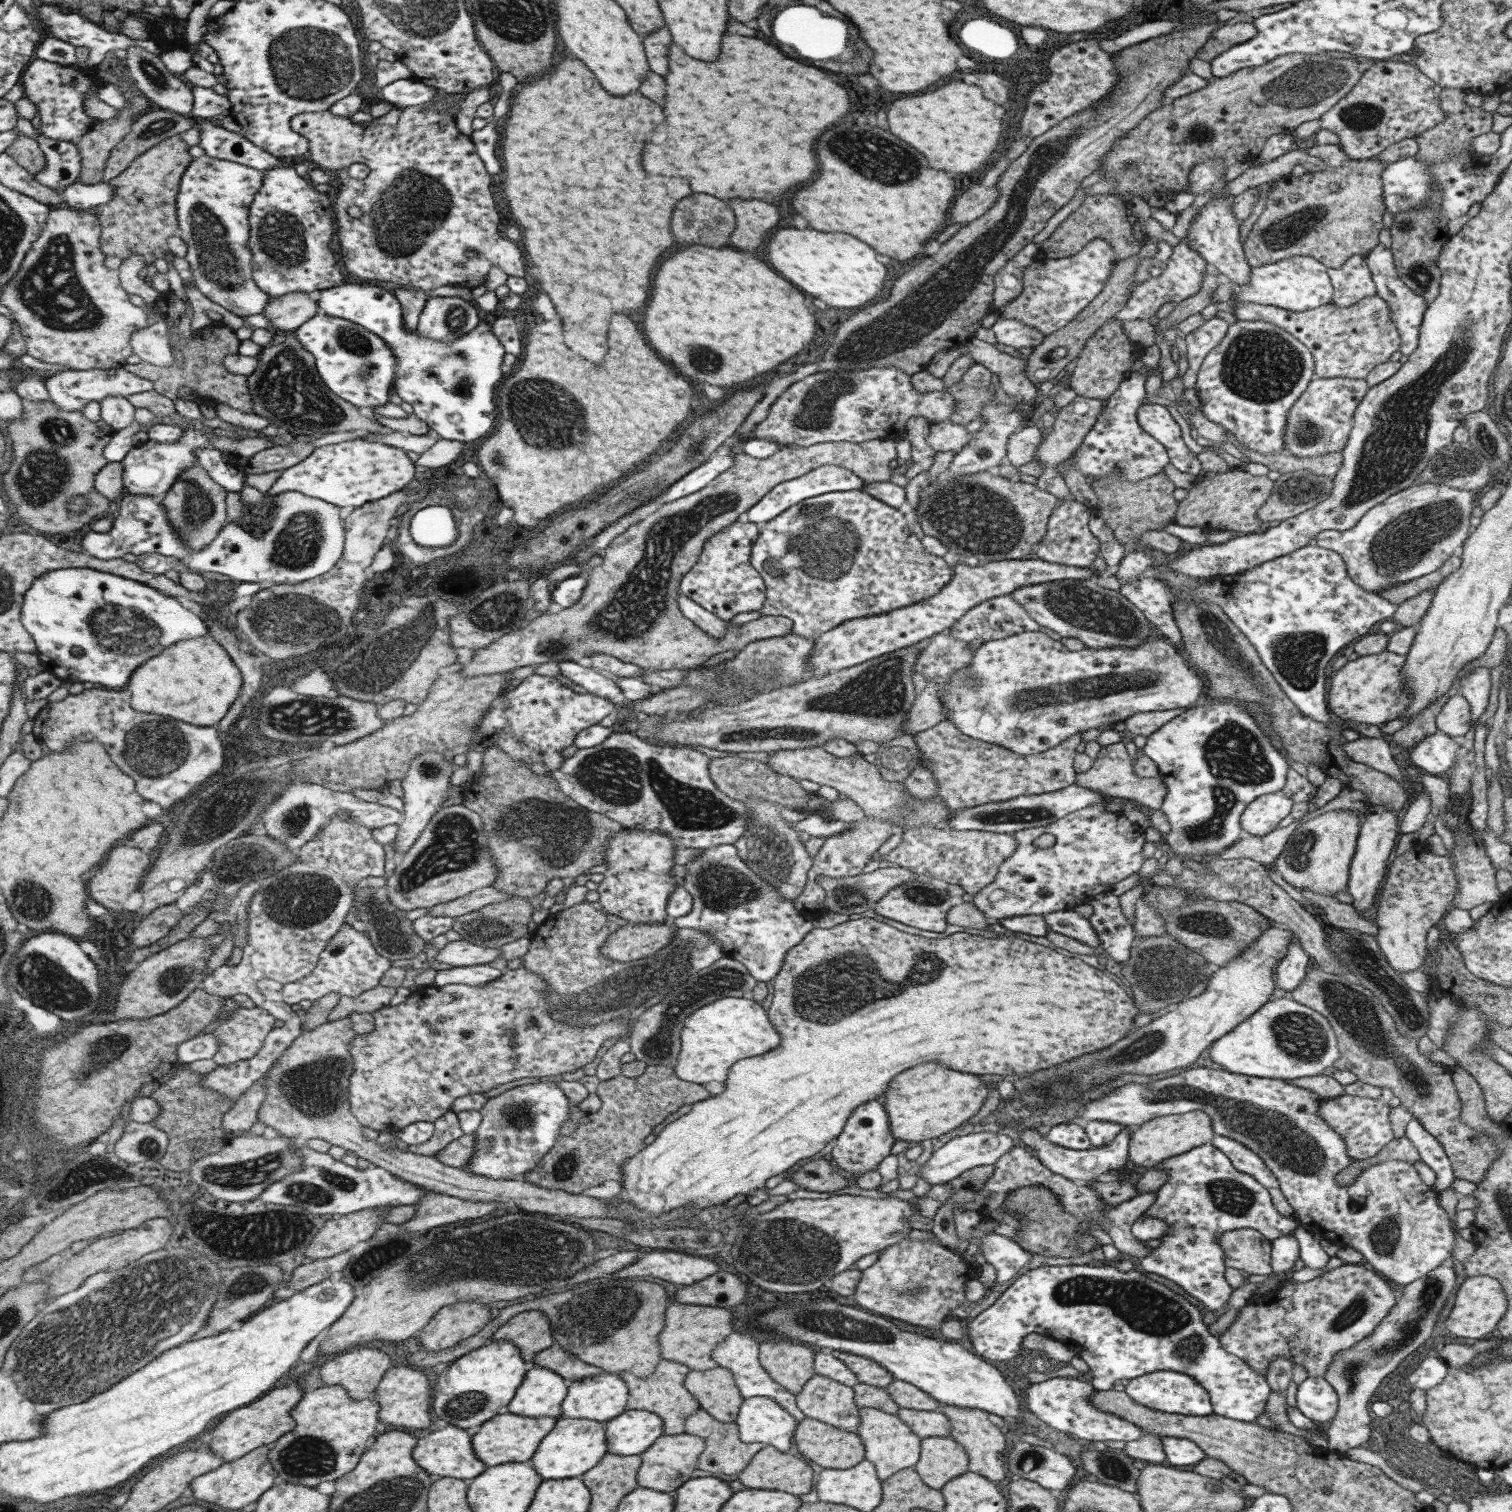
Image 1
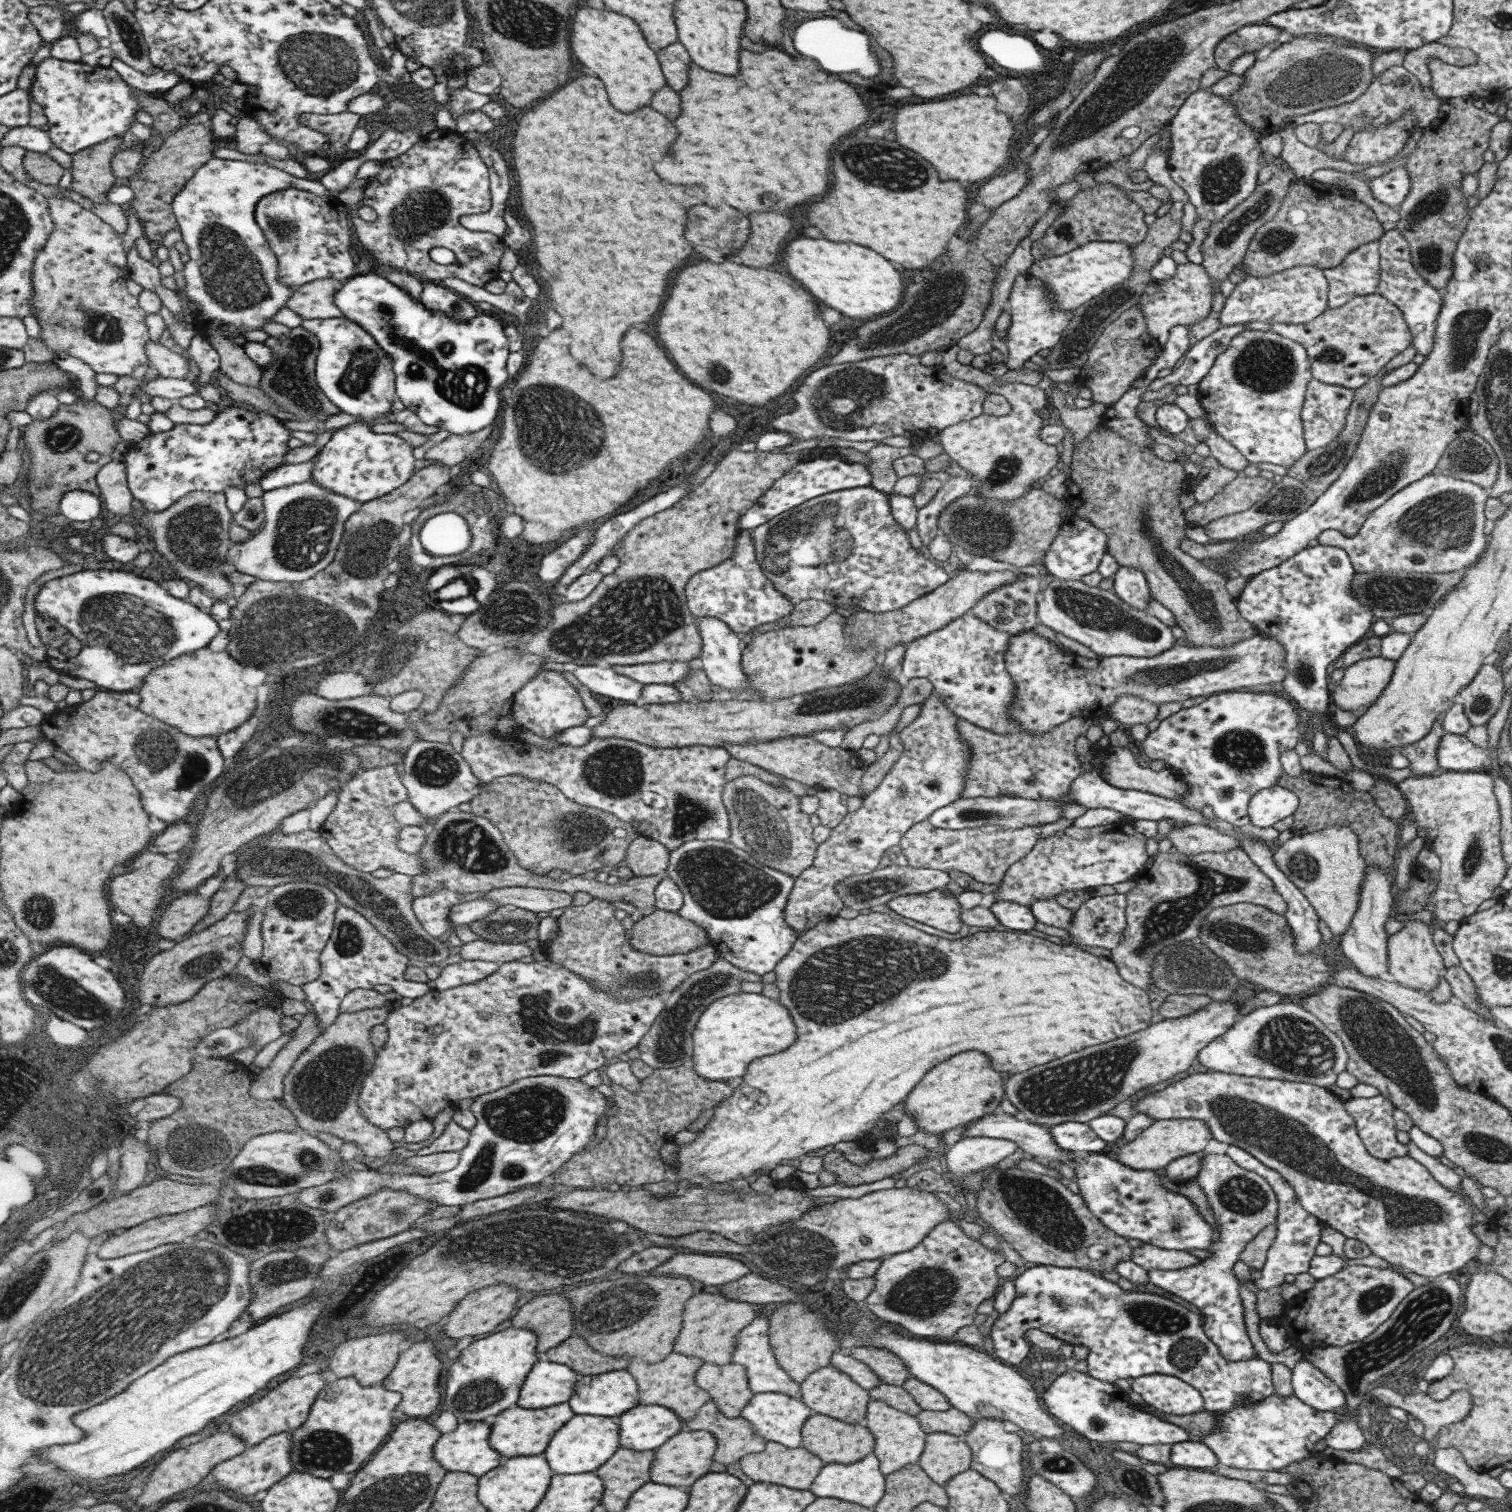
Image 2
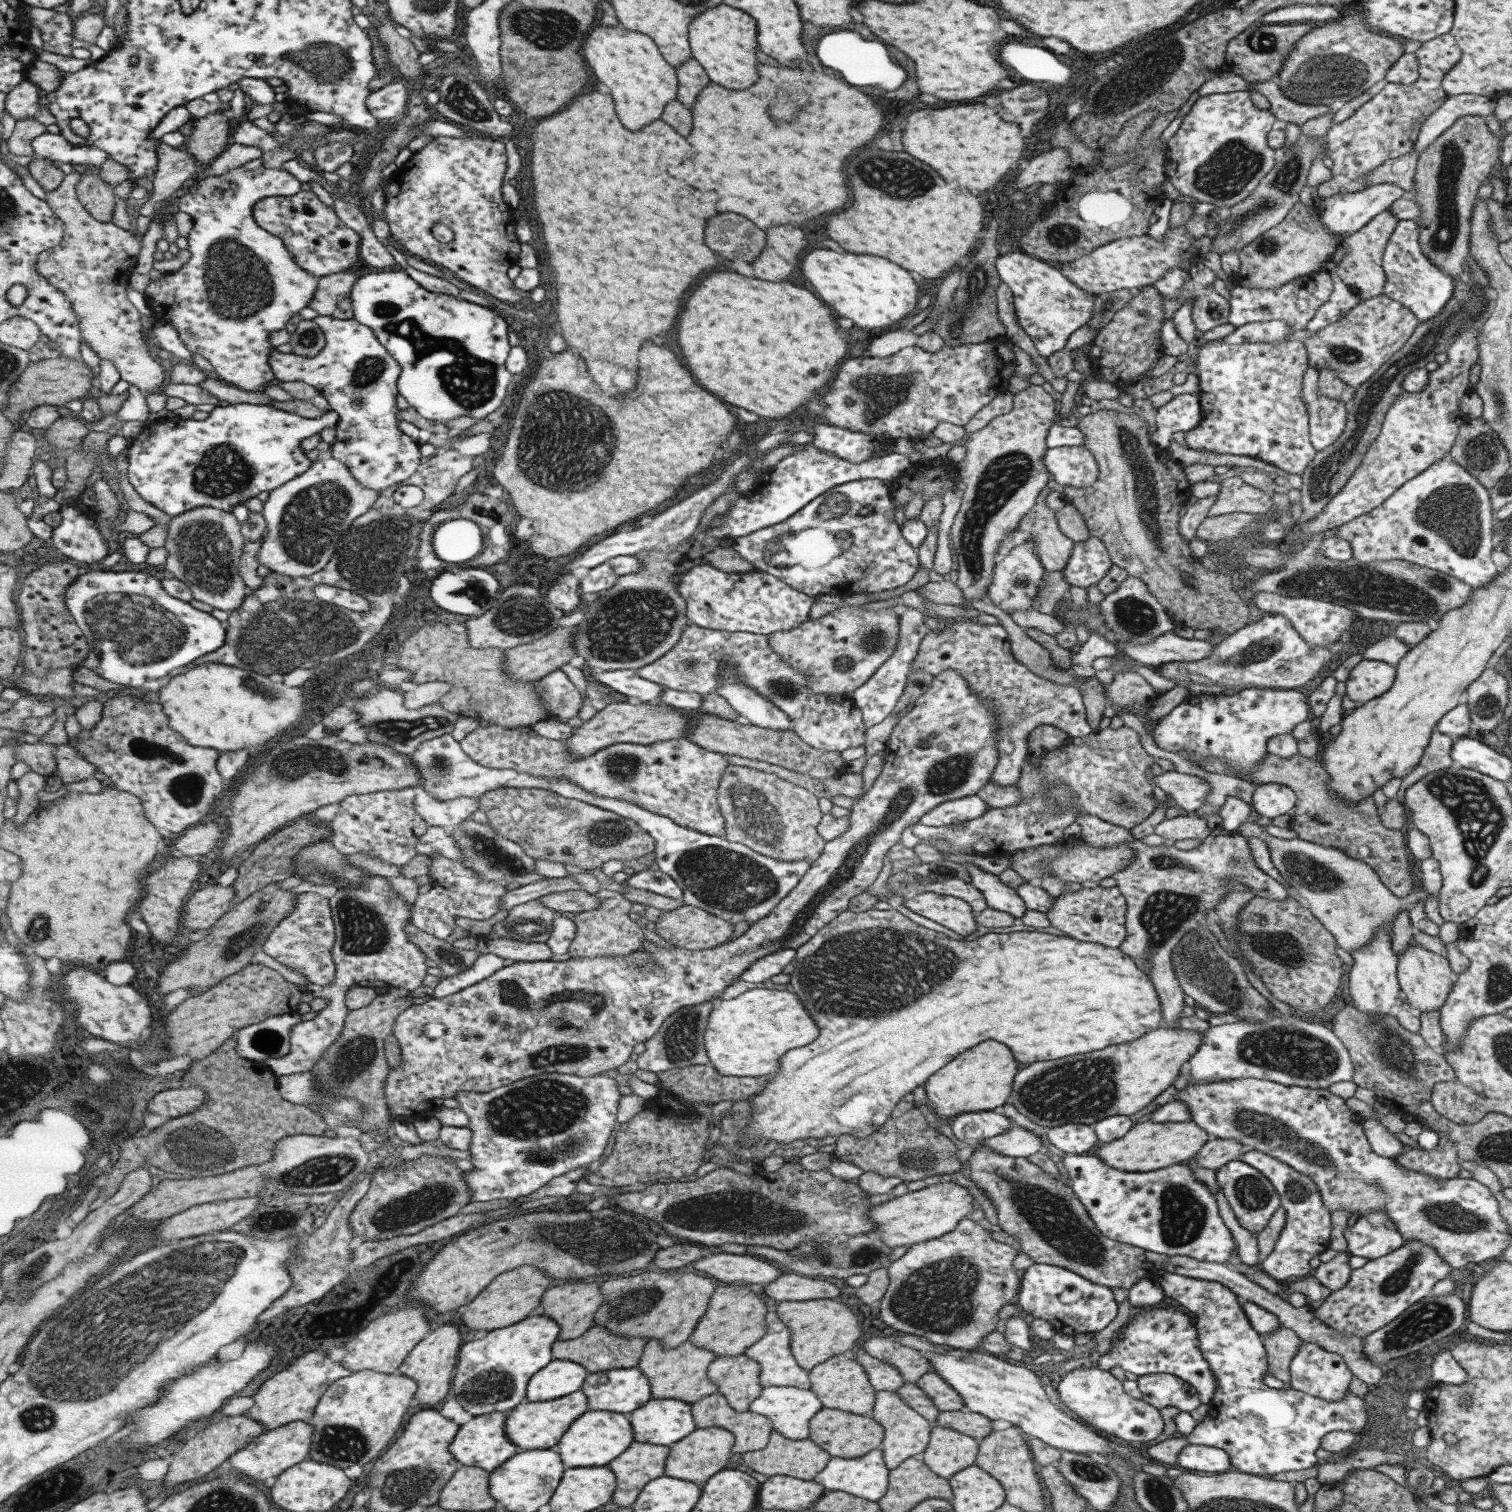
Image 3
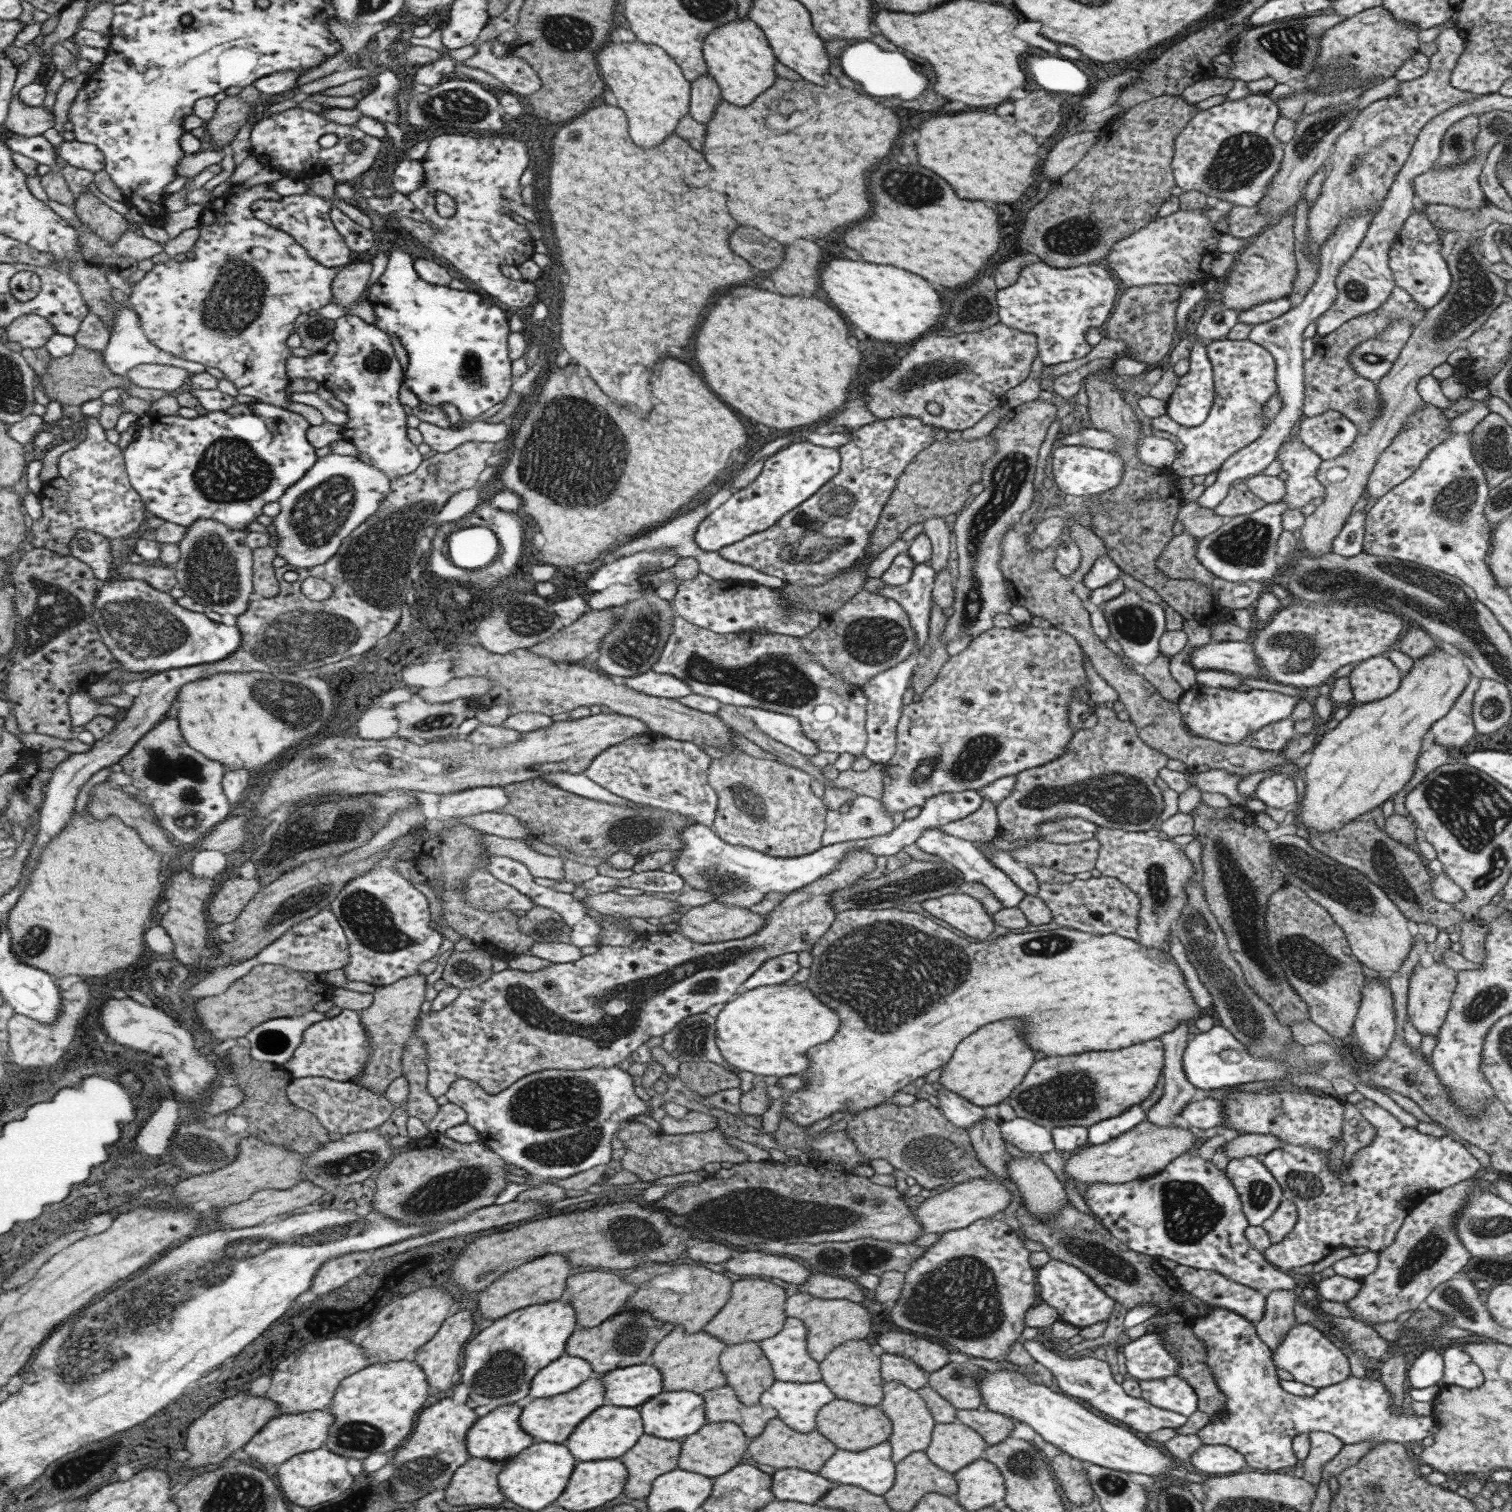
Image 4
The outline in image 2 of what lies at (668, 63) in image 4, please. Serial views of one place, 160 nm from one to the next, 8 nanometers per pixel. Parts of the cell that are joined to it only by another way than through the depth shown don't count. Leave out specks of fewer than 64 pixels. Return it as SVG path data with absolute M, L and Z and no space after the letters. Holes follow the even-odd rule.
M583 7L575 13L575 30L571 36L571 49L578 64L586 66L607 86L611 106L621 112L633 112L651 100L651 92L665 84L657 54L647 44L641 28L633 19L607 9Z

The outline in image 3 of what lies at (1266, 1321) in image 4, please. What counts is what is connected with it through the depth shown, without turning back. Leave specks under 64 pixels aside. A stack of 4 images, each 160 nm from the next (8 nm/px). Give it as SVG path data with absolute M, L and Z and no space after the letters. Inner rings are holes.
M1280 1325L1275 1332L1261 1335L1264 1346L1267 1372L1284 1384L1290 1381L1289 1365L1302 1340L1288 1328Z

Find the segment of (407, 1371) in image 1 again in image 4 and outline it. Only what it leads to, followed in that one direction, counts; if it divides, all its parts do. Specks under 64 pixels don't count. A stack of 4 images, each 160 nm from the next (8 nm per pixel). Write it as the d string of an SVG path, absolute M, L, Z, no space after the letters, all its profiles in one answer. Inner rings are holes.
M466 1309L459 1311L446 1320L445 1324L438 1330L438 1333L431 1341L409 1357L413 1362L421 1363L422 1369L426 1371L427 1378L429 1378L431 1387L439 1388L439 1390L449 1390L453 1386L455 1376L461 1370L463 1348L469 1342L473 1330L475 1330L473 1312Z

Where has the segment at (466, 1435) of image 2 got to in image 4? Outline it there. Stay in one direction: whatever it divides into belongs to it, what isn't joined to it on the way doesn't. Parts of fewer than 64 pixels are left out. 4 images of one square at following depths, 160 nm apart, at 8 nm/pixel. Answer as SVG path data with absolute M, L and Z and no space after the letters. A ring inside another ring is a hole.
M530 1394L521 1401L498 1409L488 1410L471 1428L469 1432L469 1451L471 1458L486 1459L491 1461L504 1461L513 1459L523 1450L535 1444L536 1439L526 1430L523 1430L521 1423L522 1410L525 1405L535 1400Z

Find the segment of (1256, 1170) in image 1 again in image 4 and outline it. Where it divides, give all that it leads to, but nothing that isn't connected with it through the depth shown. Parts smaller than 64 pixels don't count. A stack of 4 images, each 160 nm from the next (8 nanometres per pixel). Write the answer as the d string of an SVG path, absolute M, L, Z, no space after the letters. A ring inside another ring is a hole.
M1364 1098L1353 1106L1357 1108L1357 1112L1363 1116L1365 1122L1369 1122L1375 1128L1376 1135L1371 1144L1357 1150L1353 1157L1344 1159L1339 1175L1333 1175L1327 1168L1329 1152L1310 1148L1310 1146L1287 1143L1258 1156L1281 1188L1282 1198L1291 1201L1297 1211L1293 1228L1279 1242L1271 1244L1262 1254L1263 1259L1279 1271L1285 1273L1290 1268L1315 1264L1335 1249L1342 1248L1341 1246L1349 1248L1363 1246L1369 1250L1368 1252L1378 1254L1393 1242L1395 1233L1399 1230L1407 1213L1423 1198L1466 1178L1471 1178L1479 1170L1479 1161L1461 1143L1453 1141L1445 1134L1441 1137L1433 1137L1421 1134L1417 1132L1417 1129L1405 1127L1389 1112L1369 1099Z

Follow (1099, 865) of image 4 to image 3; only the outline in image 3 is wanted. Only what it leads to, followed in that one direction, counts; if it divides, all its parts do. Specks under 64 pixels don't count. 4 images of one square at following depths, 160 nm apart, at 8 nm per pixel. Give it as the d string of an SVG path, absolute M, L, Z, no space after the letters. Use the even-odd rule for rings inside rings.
M1081 813L1075 817L1074 822L1081 827L1080 838L1098 849L1110 847L1117 843L1127 843L1132 850L1133 858L1130 865L1111 876L1126 902L1124 914L1126 935L1118 948L1134 960L1135 966L1147 974L1147 979L1151 979L1151 985L1153 985L1153 990L1155 990L1155 995L1157 995L1160 1003L1161 1026L1176 1029L1179 1027L1179 1015L1183 1009L1183 999L1185 998L1175 975L1173 975L1170 959L1176 942L1187 930L1197 928L1202 924L1205 925L1205 914L1209 910L1213 911L1218 900L1222 900L1222 896L1226 894L1226 884L1230 878L1234 878L1239 884L1250 888L1250 891L1257 897L1270 898L1271 900L1284 900L1289 890L1286 890L1285 884L1280 884L1256 867L1254 862L1250 860L1250 850L1246 839L1238 833L1230 833L1225 830L1210 832L1196 848L1183 851L1163 844L1158 846L1145 845L1139 841L1139 838L1134 838L1129 829L1115 826L1113 823L1109 824L1093 815Z

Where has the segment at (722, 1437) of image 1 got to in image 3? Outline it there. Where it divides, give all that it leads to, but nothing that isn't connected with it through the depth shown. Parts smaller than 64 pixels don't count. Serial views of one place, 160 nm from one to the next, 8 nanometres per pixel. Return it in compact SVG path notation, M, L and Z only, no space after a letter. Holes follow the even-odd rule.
M715 1391L709 1396L700 1398L691 1405L691 1416L695 1423L695 1428L709 1428L711 1426L722 1427L733 1435L733 1444L731 1445L731 1454L740 1454L749 1451L761 1450L768 1441L771 1432L771 1423L768 1418L754 1412L735 1412L726 1401L726 1398L719 1392Z

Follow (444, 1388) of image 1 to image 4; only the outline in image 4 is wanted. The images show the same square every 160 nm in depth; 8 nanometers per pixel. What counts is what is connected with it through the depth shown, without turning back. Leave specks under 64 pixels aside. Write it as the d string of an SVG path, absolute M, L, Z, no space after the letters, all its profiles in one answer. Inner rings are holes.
M565 1299L528 1306L516 1310L506 1317L492 1321L471 1342L467 1343L466 1361L463 1365L463 1383L468 1386L471 1406L486 1406L489 1410L513 1404L530 1394L532 1382L546 1366L561 1358L566 1352L567 1341L578 1326L578 1317L574 1306Z

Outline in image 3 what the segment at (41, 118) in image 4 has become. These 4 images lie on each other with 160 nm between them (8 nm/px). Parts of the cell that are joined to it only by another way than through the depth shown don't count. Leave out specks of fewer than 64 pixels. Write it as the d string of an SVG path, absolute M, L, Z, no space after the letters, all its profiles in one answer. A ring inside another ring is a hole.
M34 117L16 120L15 129L7 139L9 153L17 156L36 157L32 140L45 133L47 133L47 126L37 122Z

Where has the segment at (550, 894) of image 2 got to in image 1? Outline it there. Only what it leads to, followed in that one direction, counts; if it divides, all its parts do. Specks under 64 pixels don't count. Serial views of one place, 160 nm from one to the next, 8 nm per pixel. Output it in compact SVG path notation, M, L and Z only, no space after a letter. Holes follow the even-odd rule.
M493 885L477 889L451 902L431 907L428 914L431 916L463 916L463 914L475 912L488 904L503 902L511 897L515 897L514 894L499 890Z

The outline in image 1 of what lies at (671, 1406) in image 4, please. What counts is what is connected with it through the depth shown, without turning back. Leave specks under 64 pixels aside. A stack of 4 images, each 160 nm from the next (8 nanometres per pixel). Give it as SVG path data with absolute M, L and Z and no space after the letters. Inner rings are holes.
M625 1409L604 1426L607 1452L623 1457L641 1456L662 1435L661 1419L647 1410Z

